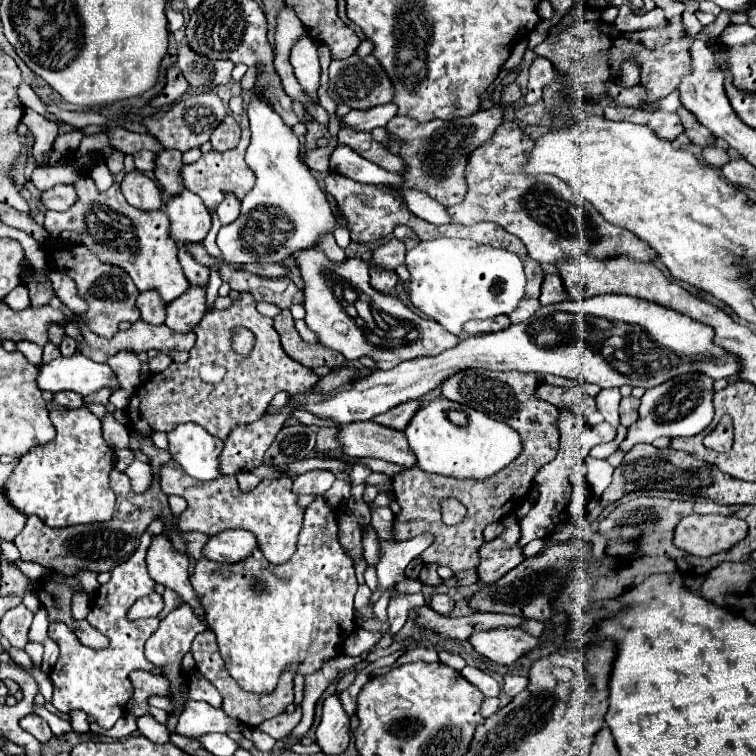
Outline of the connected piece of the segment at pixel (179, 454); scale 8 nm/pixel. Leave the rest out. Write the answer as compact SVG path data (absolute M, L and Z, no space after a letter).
M196 423L178 425L168 433L170 439L170 455L182 469L200 479L210 481L220 475L218 457L222 451L222 441L210 435L204 427Z

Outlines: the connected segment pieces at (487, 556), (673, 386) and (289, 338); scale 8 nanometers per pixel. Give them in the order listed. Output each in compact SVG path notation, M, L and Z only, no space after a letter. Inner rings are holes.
M508 515L502 519L504 531L494 541L488 541L480 547L480 565L478 565L478 577L484 583L494 583L500 577L504 577L510 569L518 567L524 561L524 549L516 547L516 541L520 541L520 527L514 515Z
M688 373L682 377L676 377L672 381L666 381L664 385L658 385L656 389L648 389L640 403L640 417L636 423L628 427L626 439L616 447L616 451L628 453L636 443L652 443L658 437L694 437L696 433L702 433L712 417L712 379L700 373Z
M284 309L280 315L274 317L274 327L282 337L282 345L288 357L292 357L294 361L298 361L300 365L306 365L310 369L316 367L328 367L328 369L340 369L344 365L344 357L320 343L310 345L306 341L302 341L300 333L294 327L294 319L292 313L288 309Z

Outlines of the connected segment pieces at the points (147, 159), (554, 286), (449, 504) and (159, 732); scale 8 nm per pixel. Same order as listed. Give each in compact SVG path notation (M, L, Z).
M138 151L138 153L134 153L134 163L136 163L136 169L138 171L148 173L156 165L156 155L150 153L150 151Z
M554 273L554 275L546 275L544 283L542 283L542 295L540 295L540 303L542 305L550 305L550 303L560 303L564 301L564 285L562 279Z
M446 497L444 501L440 501L440 511L442 511L442 515L444 515L448 525L460 523L464 519L464 515L466 515L464 505L458 499L454 499L454 497Z
M146 713L146 715L138 717L136 723L138 723L138 731L140 731L144 737L148 737L150 741L154 741L154 743L168 743L168 741L170 741L170 733L168 733L166 725L158 723L152 715Z

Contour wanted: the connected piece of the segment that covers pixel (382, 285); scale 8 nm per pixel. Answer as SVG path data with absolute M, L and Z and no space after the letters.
M370 269L370 285L380 291L380 293L392 293L392 289L396 287L398 275L394 271L386 271L386 269Z

